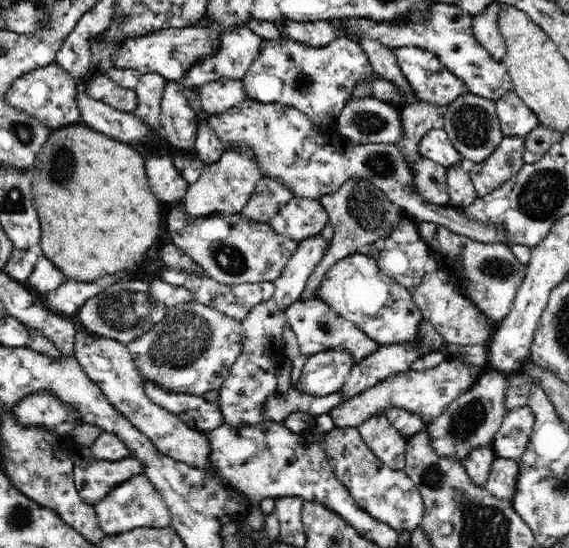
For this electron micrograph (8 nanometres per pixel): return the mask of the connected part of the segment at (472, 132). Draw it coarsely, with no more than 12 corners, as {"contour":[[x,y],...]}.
{"contour":[[469,93],[445,110],[454,149],[483,161],[504,139],[496,102]]}

